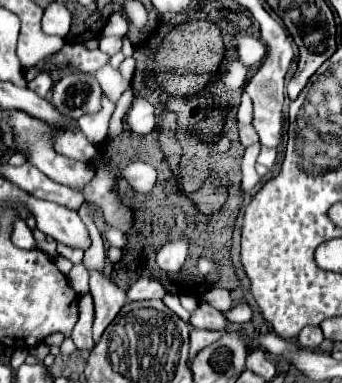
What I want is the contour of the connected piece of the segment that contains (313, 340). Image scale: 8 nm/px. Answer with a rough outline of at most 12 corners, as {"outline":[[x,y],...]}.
{"outline":[[305,326],[297,336],[297,344],[317,350],[323,342],[319,326]]}

